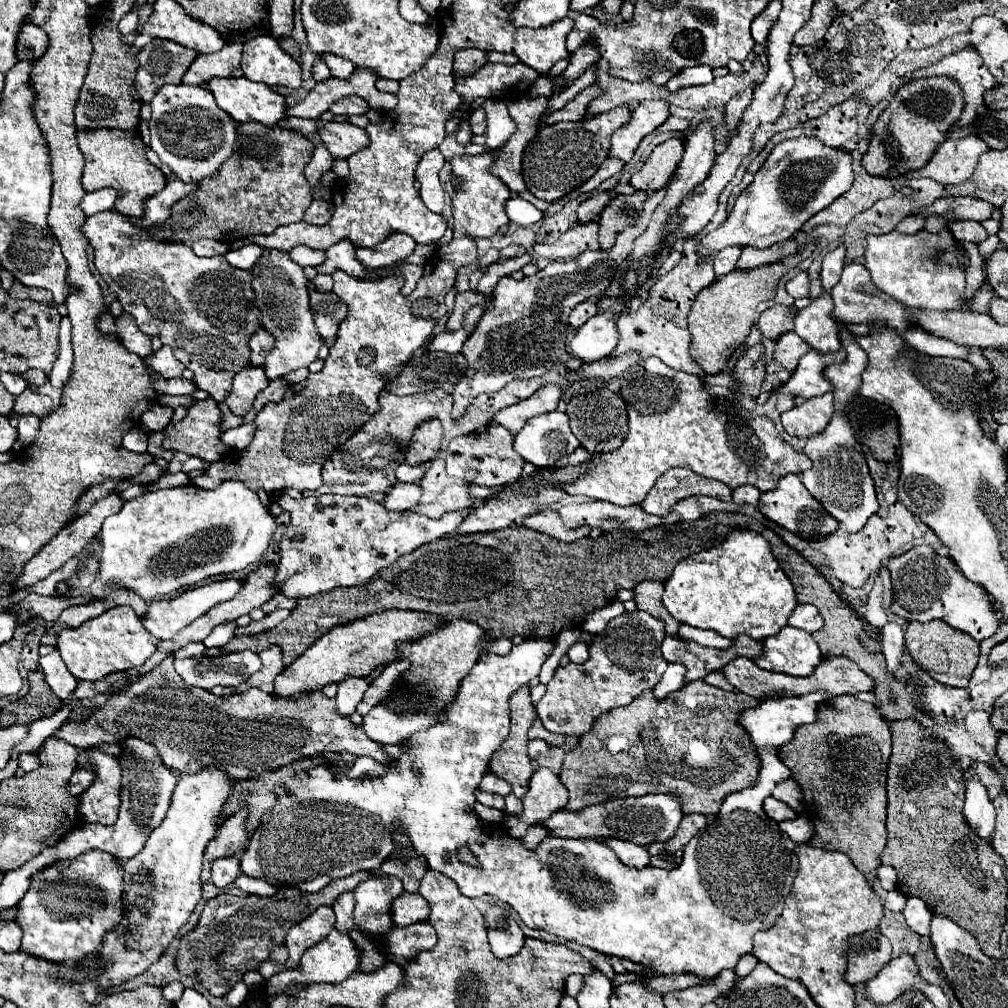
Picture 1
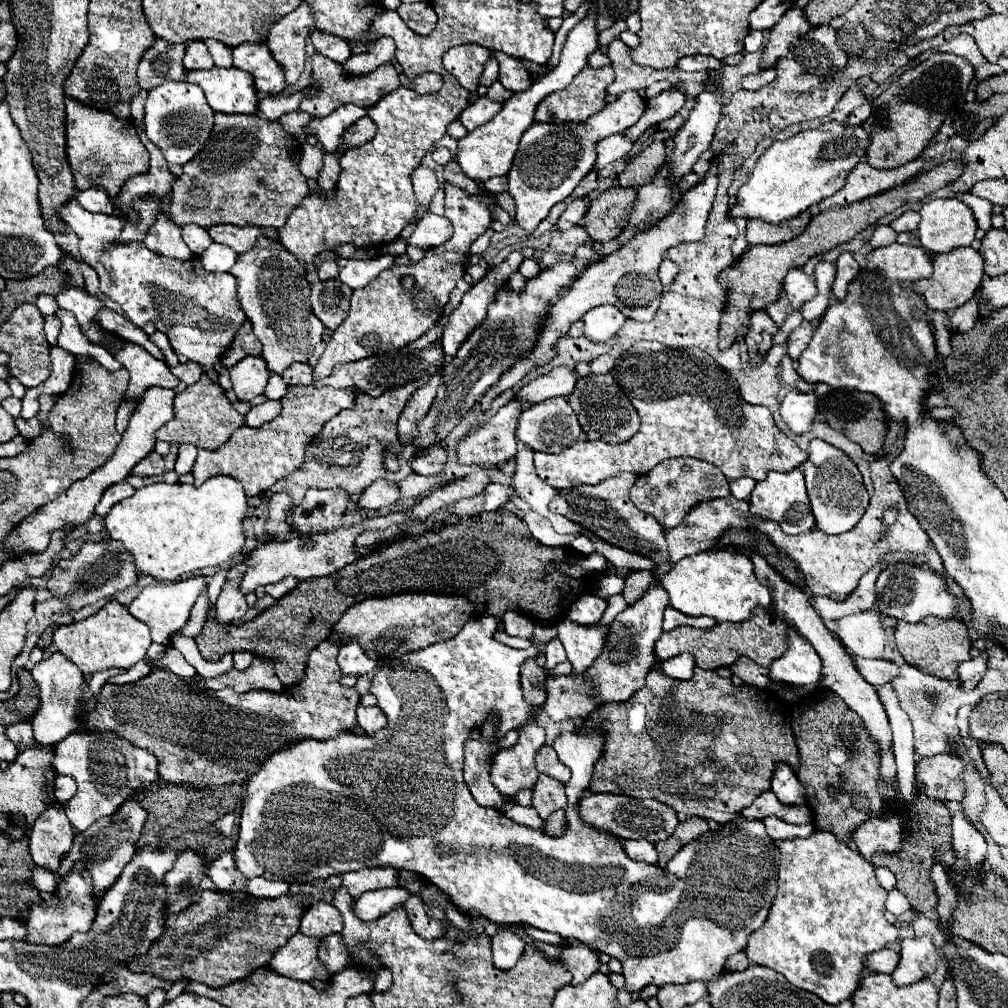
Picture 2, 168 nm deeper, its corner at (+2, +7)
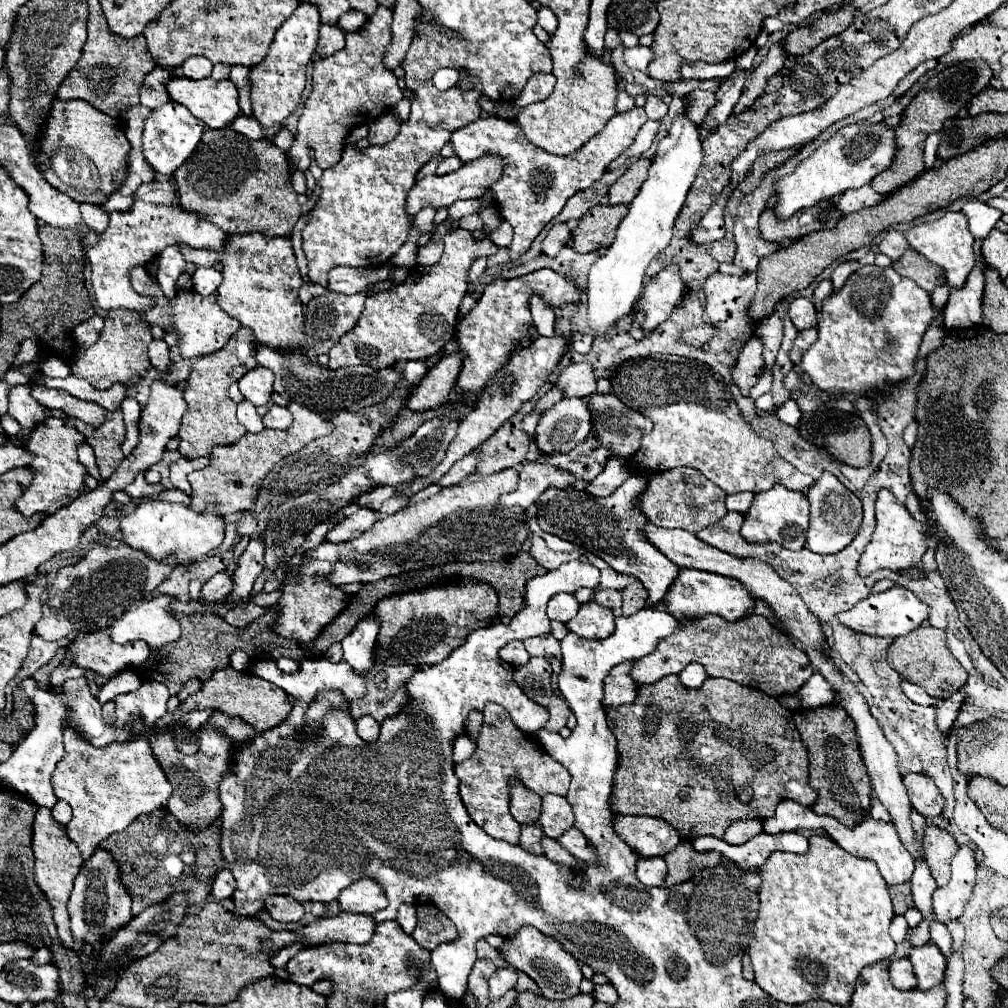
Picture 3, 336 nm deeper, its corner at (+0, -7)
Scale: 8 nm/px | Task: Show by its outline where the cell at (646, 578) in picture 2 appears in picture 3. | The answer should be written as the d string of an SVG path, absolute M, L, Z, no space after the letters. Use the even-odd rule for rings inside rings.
M634 582L632 586L626 586L622 590L622 598L624 598L624 604L622 604L622 612L624 616L632 616L636 614L638 610L644 608L644 602L648 598L642 582Z

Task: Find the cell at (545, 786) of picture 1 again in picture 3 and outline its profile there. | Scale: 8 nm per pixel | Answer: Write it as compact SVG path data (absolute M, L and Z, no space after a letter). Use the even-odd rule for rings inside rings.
M546 794L542 798L542 814L538 818L538 824L546 836L558 838L564 830L572 828L572 822L574 814L564 796Z

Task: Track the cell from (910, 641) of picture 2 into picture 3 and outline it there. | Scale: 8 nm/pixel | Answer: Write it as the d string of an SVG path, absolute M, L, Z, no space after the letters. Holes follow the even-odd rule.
M920 626L912 634L894 638L894 642L888 648L888 664L912 684L922 686L930 696L934 698L950 698L952 692L964 686L968 680L966 670L960 666L960 662L952 656L946 642L946 632L932 628L932 626Z

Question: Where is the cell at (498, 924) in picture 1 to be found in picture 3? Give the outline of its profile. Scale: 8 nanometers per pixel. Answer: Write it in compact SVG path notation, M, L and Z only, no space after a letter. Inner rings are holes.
M500 968L494 972L494 976L490 978L490 998L500 998L506 990L514 988L518 982L518 974L516 970L508 970L508 968Z

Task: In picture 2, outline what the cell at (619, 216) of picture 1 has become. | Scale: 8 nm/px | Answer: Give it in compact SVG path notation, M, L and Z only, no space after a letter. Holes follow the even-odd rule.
M616 186L602 192L590 202L580 226L596 242L608 242L616 238L620 234L622 222L626 220L630 206L634 204L634 198L636 198L634 188Z

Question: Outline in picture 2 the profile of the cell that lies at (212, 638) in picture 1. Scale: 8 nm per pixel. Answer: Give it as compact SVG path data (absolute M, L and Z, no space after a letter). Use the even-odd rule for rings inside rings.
M238 562L234 568L228 570L228 578L222 586L222 592L216 600L216 620L222 624L234 622L238 618L242 618L248 610L246 598L242 596L238 582L242 582L242 572L246 570L244 562Z

